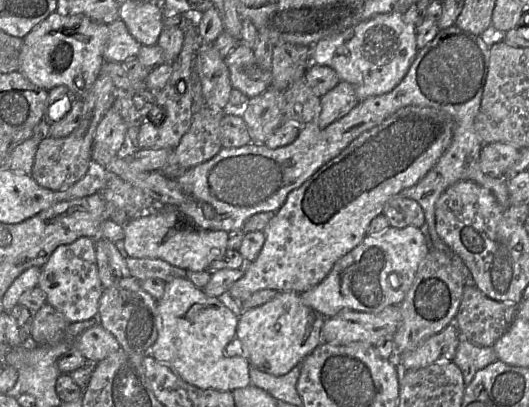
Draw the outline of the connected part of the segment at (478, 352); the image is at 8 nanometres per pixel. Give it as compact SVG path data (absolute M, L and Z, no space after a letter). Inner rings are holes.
M462 333L453 362L460 368L465 386L469 385L476 372L498 360L493 346L480 347L472 344Z

